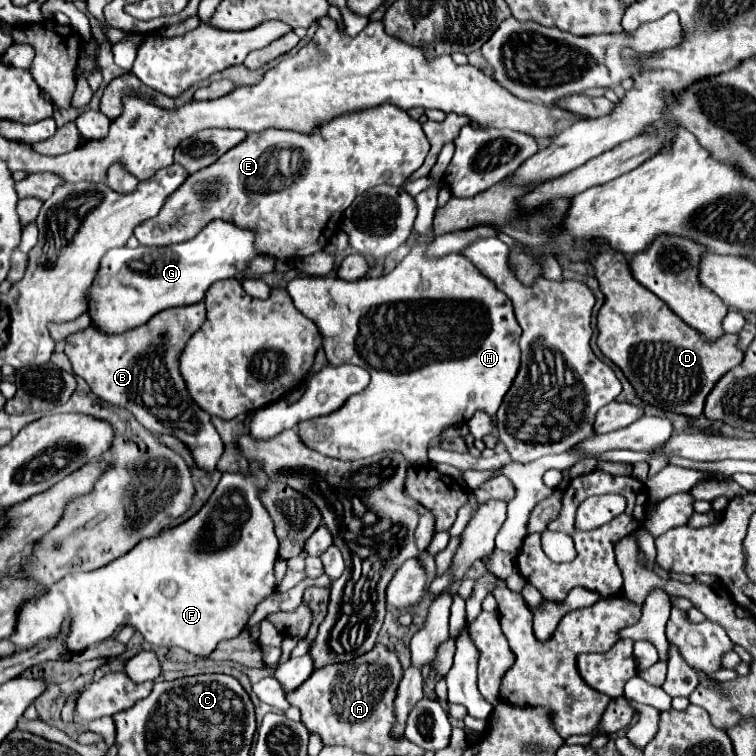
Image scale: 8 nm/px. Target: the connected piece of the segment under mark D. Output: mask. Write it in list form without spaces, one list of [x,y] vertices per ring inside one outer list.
[[[604,246],[600,248],[598,256],[592,258],[592,264],[596,268],[596,278],[600,284],[600,290],[604,294],[604,304],[598,310],[596,316],[596,330],[598,330],[598,348],[604,352],[608,360],[612,360],[628,378],[632,388],[636,390],[638,398],[646,404],[652,404],[656,408],[662,408],[666,412],[698,418],[704,408],[704,400],[708,392],[714,388],[714,384],[734,366],[738,366],[744,358],[744,352],[738,348],[740,336],[738,334],[724,334],[716,344],[704,344],[704,336],[694,332],[694,328],[688,328],[684,320],[680,320],[660,298],[656,298],[652,292],[648,292],[640,282],[636,282],[630,276],[628,262],[620,252],[614,252],[612,248]]]

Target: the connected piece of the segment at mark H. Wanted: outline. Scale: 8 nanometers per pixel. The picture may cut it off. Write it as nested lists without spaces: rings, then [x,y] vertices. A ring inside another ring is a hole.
[[[448,142],[428,174],[434,184],[416,196],[418,216],[414,228],[420,232],[420,244],[412,248],[412,252],[398,262],[392,272],[354,282],[332,276],[316,276],[294,278],[288,284],[288,294],[292,296],[296,308],[318,326],[328,364],[340,364],[340,358],[334,354],[334,346],[338,342],[348,342],[354,346],[350,364],[370,372],[368,388],[356,396],[350,396],[340,410],[298,424],[300,440],[324,456],[338,460],[360,460],[380,452],[400,452],[408,464],[428,464],[426,450],[430,442],[436,440],[444,428],[470,420],[476,410],[484,410],[490,416],[496,414],[518,372],[520,326],[514,318],[512,302],[488,278],[484,278],[466,256],[442,256],[438,260],[424,258],[426,246],[434,240],[430,228],[436,210],[438,182],[444,178],[452,154],[454,144]]]

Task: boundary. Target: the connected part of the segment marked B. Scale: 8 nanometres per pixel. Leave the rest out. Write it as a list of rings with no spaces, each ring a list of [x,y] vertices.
[[[200,302],[200,304],[192,304],[192,308],[168,308],[164,312],[158,312],[156,316],[152,316],[152,320],[148,320],[148,324],[144,324],[144,328],[134,328],[132,332],[124,332],[120,336],[108,336],[108,334],[102,334],[88,326],[86,330],[74,332],[66,338],[64,352],[66,352],[68,360],[72,362],[74,374],[84,378],[86,384],[90,386],[90,390],[100,400],[110,402],[114,406],[128,408],[136,416],[136,420],[154,434],[170,434],[170,436],[182,440],[186,444],[186,448],[192,452],[196,466],[204,472],[214,472],[216,462],[220,460],[220,456],[224,452],[224,444],[222,444],[210,416],[204,410],[200,410],[188,396],[184,380],[178,372],[178,362],[176,362],[176,356],[180,354],[184,344],[190,340],[190,336],[202,326],[204,318],[206,318],[206,308],[204,308],[204,302]]]

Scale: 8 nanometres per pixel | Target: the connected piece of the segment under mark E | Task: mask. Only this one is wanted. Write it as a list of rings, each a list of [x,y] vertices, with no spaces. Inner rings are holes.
[[[392,104],[366,108],[364,112],[346,112],[328,124],[312,128],[312,132],[284,132],[268,128],[268,132],[248,134],[236,148],[230,148],[216,164],[194,172],[184,184],[168,196],[164,208],[152,220],[144,220],[134,228],[134,236],[142,246],[164,246],[184,242],[204,224],[220,218],[230,224],[256,232],[256,252],[280,260],[296,260],[322,250],[322,242],[330,232],[330,222],[338,220],[352,200],[378,184],[402,186],[422,164],[428,154],[428,138],[418,120],[412,120],[404,110]]]

